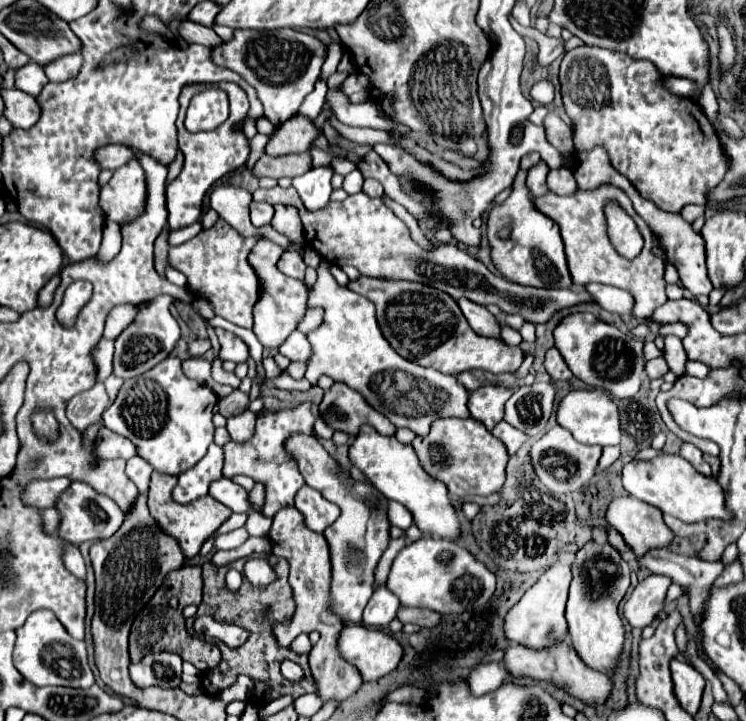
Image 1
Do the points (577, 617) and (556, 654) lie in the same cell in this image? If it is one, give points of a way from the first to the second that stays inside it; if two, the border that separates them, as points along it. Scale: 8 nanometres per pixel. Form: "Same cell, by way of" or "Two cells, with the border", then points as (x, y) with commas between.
Two cells, with the border (568, 636), (571, 637), (574, 648), (578, 651), (581, 659), (590, 668), (609, 675)

